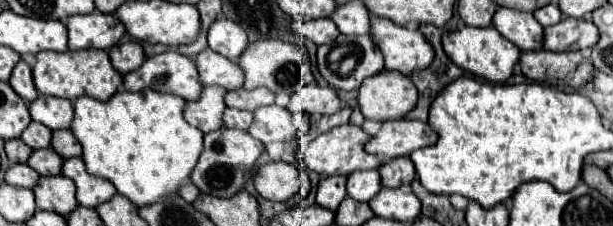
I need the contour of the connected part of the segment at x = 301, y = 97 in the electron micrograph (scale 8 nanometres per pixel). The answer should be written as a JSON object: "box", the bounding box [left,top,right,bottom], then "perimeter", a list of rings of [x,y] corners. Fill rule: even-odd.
{"box":[287,85,339,113],"perimeter":[[[303,85],[289,101],[287,107],[291,113],[337,113],[339,111],[339,97],[333,87],[321,85]]]}

